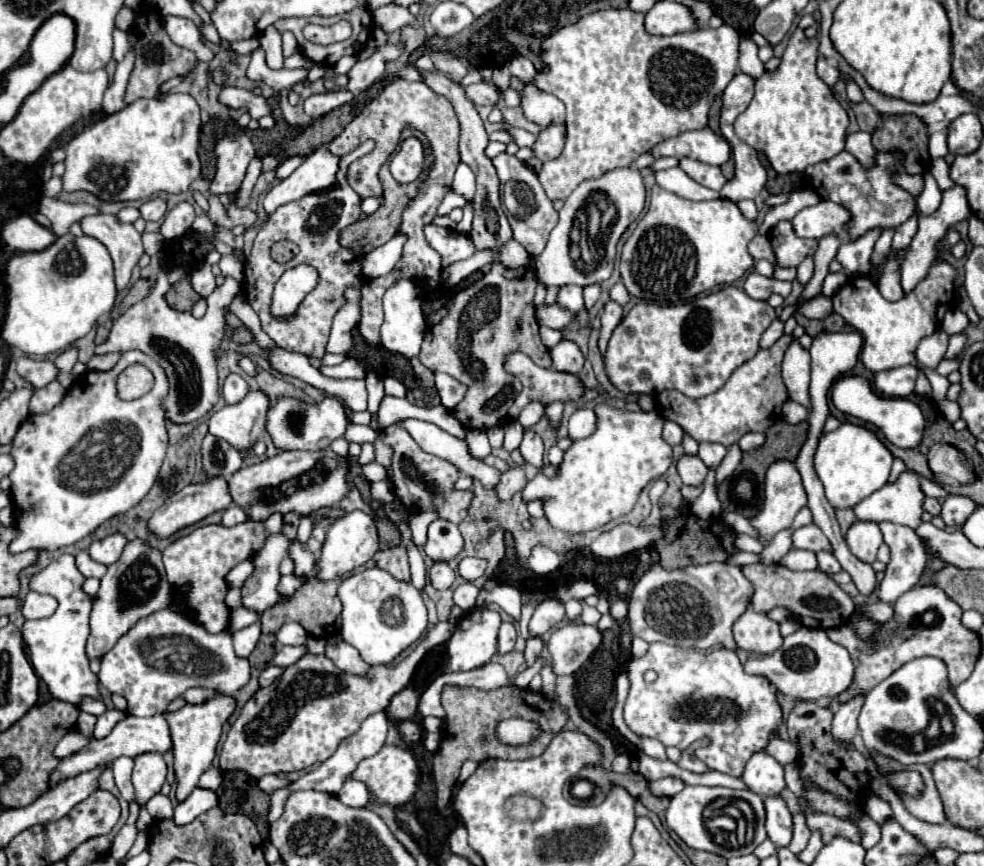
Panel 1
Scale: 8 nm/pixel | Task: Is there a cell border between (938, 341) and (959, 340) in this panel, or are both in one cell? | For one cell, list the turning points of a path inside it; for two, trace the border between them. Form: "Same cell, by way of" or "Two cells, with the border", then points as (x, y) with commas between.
Two cells, with the border (943, 360), (948, 348), (949, 336)

